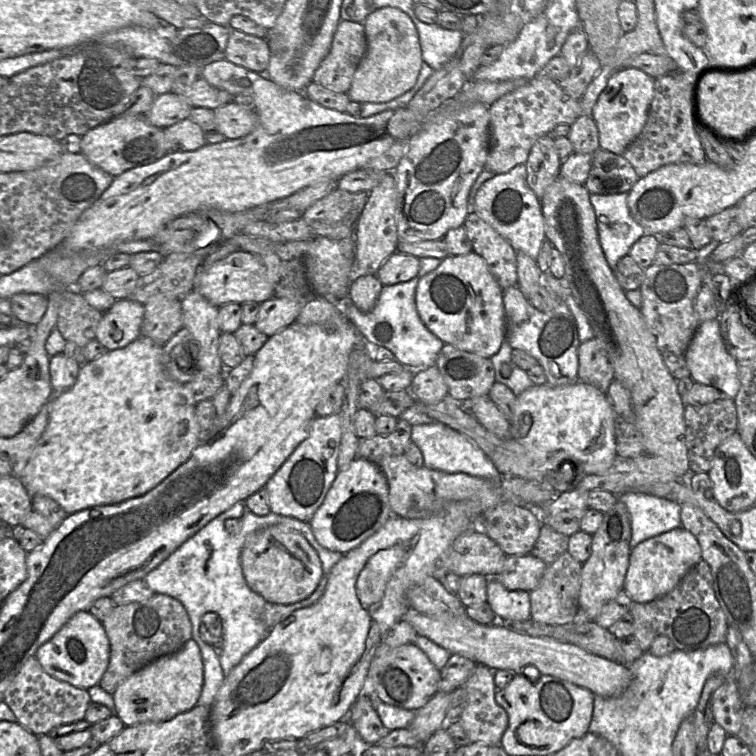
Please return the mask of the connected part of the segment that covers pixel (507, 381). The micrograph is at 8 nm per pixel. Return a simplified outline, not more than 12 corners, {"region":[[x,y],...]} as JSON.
{"region":[[504,340],[490,359],[495,382],[518,396],[535,384],[527,371],[512,362]]}

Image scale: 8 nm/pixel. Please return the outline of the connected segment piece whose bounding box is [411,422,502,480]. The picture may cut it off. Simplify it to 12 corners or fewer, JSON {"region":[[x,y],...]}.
{"region":[[443,423],[413,425],[427,468],[502,478],[473,440]]}

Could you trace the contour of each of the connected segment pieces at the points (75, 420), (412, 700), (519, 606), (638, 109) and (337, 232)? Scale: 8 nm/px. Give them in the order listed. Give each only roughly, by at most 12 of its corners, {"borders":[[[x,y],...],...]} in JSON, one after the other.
{"borders":[[[140,335],[47,403],[19,478],[67,514],[152,490],[200,444]],[[380,644],[362,694],[417,711],[440,670],[414,644]],[[489,578],[487,602],[501,623],[531,616],[530,592]],[[609,78],[591,115],[601,148],[620,155],[646,124],[654,78]],[[335,188],[301,219],[316,236],[353,238],[368,197]]]}

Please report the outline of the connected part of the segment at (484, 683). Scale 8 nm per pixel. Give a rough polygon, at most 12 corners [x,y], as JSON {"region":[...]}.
{"region":[[477,664],[456,721],[471,743],[498,746],[508,726],[494,672]]}

